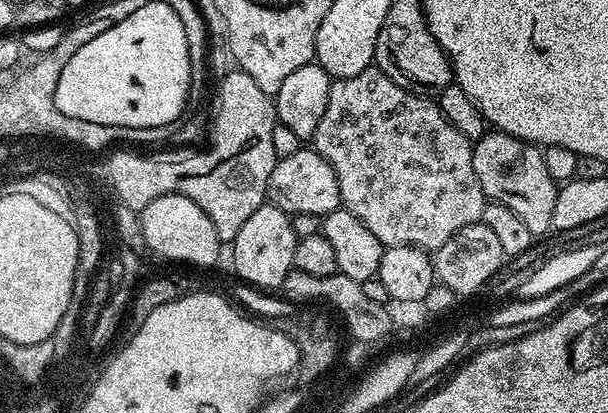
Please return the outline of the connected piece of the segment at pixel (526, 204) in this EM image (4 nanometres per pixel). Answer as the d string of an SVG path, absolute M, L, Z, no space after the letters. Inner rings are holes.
M492 128L481 138L475 139L472 159L474 176L478 176L478 184L485 199L506 204L506 208L510 208L510 212L515 212L522 220L522 224L530 228L533 236L544 236L552 230L558 184L550 176L550 172L546 172L541 147Z

